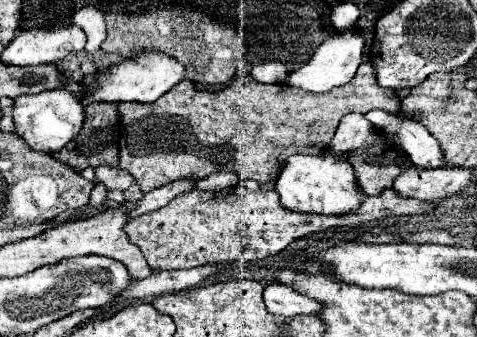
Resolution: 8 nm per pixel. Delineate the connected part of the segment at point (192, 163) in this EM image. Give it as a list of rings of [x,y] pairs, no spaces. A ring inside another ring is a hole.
[[[370,62],[360,64],[354,80],[344,86],[332,88],[326,94],[310,94],[300,88],[286,84],[260,84],[250,76],[238,80],[236,84],[220,92],[200,92],[192,82],[182,82],[166,96],[158,98],[154,104],[118,104],[120,114],[120,140],[118,140],[118,158],[120,168],[128,170],[138,182],[142,192],[150,192],[178,178],[194,176],[206,178],[212,172],[232,170],[240,180],[256,180],[260,184],[272,182],[280,174],[284,162],[292,154],[322,154],[332,140],[340,118],[348,112],[368,112],[382,108],[390,114],[400,110],[400,102],[394,98],[394,92],[378,86],[374,76],[374,66]]]

